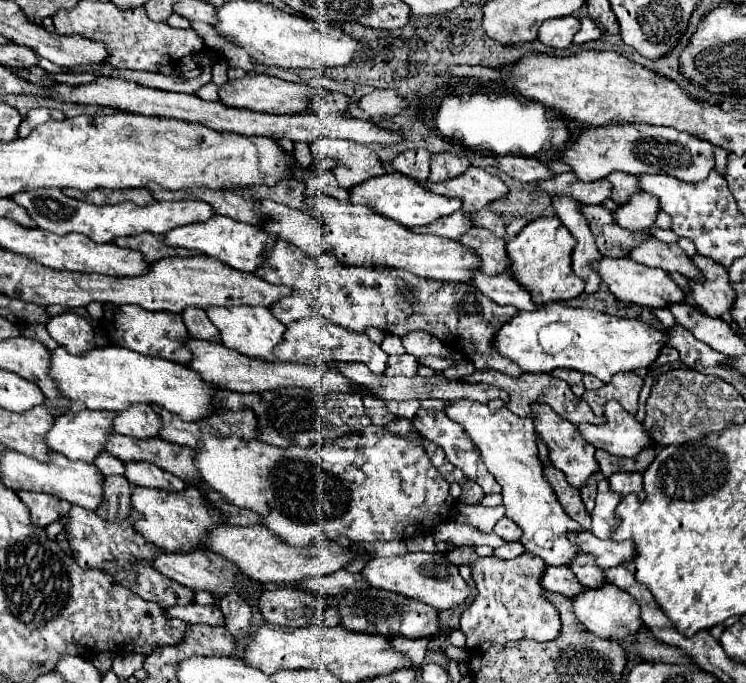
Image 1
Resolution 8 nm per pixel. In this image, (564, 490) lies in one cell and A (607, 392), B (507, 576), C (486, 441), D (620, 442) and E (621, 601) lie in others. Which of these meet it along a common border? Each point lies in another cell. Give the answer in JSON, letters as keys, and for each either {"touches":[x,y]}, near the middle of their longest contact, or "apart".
{"A":"apart","B":"apart","C":{"touches":[559,501]},"D":"apart","E":"apart"}

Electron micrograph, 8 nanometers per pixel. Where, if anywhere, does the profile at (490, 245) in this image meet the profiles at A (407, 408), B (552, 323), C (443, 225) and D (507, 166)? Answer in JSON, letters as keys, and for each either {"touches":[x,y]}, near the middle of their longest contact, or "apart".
{"A":"apart","B":"apart","C":{"touches":[466,232]},"D":"apart"}

